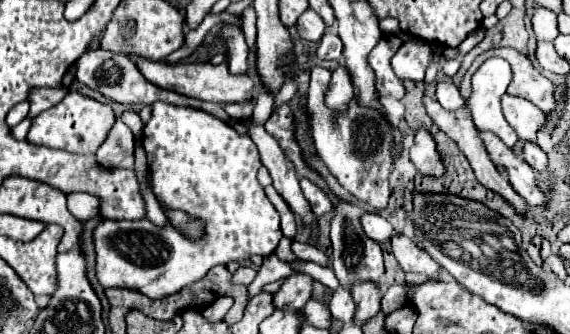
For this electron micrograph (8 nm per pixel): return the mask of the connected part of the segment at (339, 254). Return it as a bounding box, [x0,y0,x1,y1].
[329,192,385,288]

